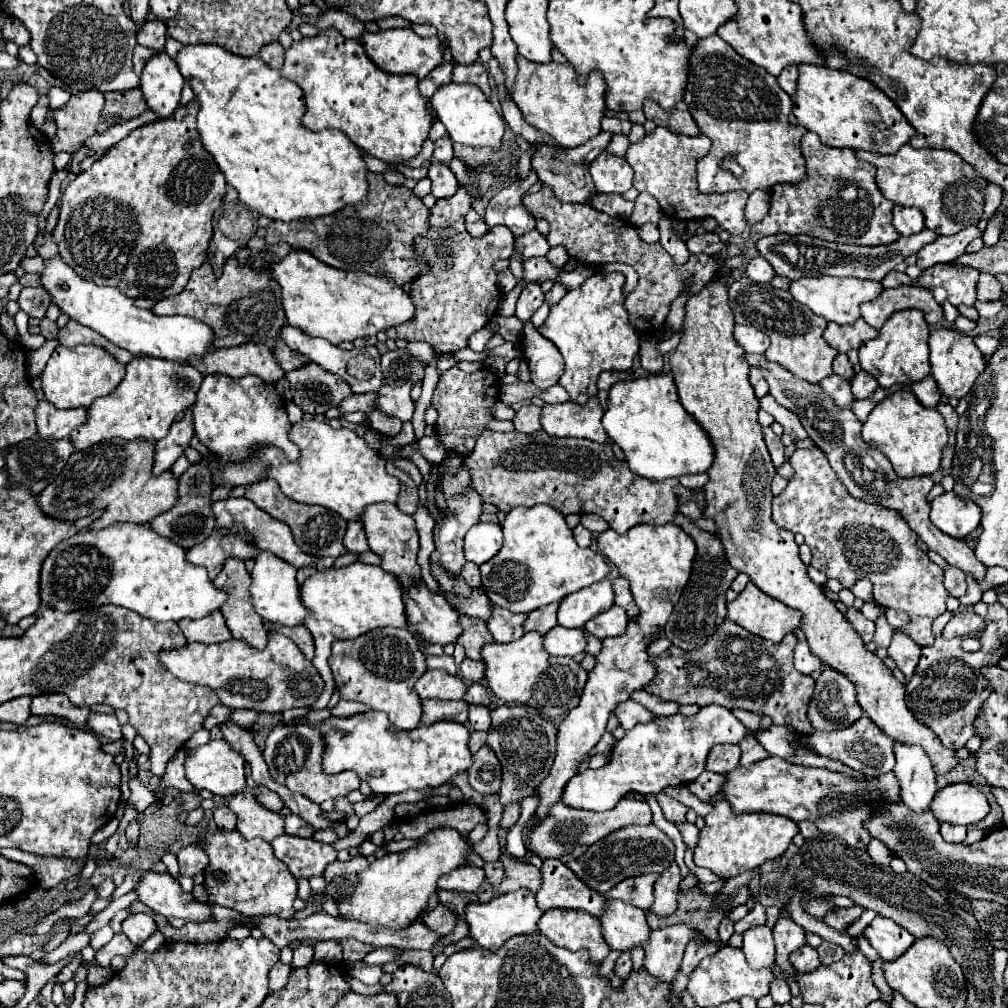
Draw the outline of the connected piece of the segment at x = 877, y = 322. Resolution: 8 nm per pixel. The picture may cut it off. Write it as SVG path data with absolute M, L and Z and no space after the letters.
M900 285L896 289L884 289L874 301L862 303L862 319L876 331L882 329L884 321L902 309L920 309L930 327L942 321L942 307L934 301L932 293L918 285Z

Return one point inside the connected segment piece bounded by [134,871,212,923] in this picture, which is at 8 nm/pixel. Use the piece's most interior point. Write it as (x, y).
(162, 893)

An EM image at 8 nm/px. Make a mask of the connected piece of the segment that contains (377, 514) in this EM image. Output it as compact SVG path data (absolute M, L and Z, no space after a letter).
M368 505L362 511L360 523L364 527L364 533L368 537L368 545L370 549L382 557L382 569L388 573L394 573L402 587L410 587L416 581L420 581L420 567L416 563L416 553L418 553L418 531L416 531L416 523L410 515L402 513L396 509L396 505Z

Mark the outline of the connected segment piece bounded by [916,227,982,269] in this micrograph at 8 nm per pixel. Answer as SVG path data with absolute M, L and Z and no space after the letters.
M966 227L960 233L948 235L948 237L940 235L934 243L928 243L922 251L918 251L916 265L920 269L928 269L938 263L950 263L960 255L964 255L966 245L976 237L982 237L982 231L978 227Z

